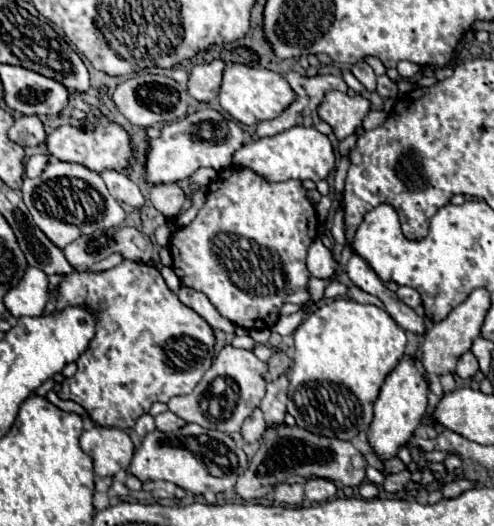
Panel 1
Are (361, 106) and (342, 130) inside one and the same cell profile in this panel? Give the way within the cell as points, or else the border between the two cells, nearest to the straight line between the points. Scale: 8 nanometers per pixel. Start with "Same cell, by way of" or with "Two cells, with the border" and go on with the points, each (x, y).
Same cell, by way of (349, 115)

